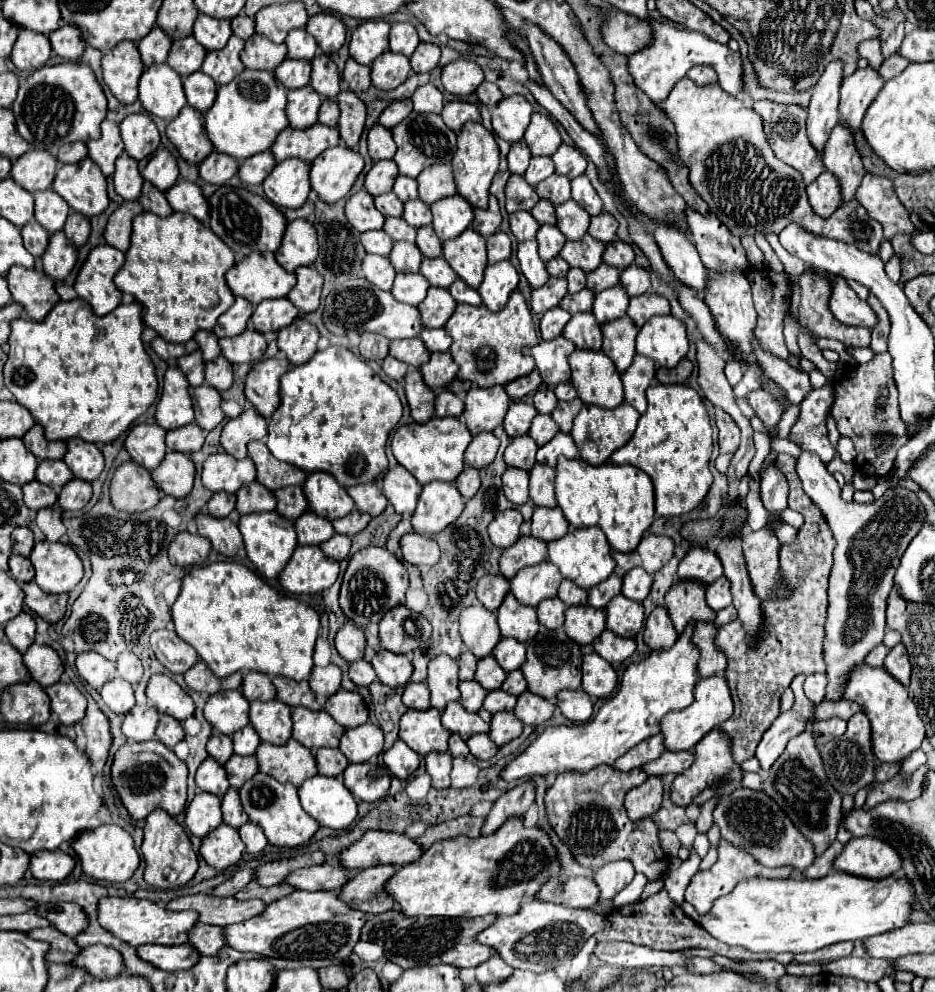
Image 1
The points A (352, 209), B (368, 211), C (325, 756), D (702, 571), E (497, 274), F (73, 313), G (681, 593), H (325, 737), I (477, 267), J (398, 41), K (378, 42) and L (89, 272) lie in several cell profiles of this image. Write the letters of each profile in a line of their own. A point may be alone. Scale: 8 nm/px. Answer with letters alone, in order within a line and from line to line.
A B
C
D
E
F
G
H
I
J
K
L

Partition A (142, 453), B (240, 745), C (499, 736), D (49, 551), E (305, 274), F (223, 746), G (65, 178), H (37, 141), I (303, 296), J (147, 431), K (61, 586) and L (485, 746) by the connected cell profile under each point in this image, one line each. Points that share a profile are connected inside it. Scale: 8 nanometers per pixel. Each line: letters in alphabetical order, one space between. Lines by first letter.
A J
B
C
D K
E I
F
G
H
L

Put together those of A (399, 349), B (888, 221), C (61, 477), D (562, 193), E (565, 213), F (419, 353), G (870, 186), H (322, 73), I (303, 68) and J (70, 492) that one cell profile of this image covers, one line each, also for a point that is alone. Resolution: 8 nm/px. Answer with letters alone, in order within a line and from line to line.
A F
B G
C
D
E
H
I
J

